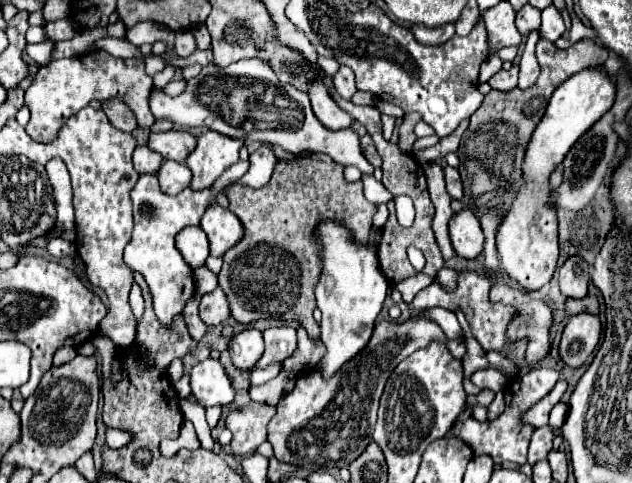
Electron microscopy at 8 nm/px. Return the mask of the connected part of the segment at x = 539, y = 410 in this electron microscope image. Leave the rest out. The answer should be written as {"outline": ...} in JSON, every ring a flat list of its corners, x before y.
{"outline":[[560,379,554,385,554,389,550,391,550,395,544,395,544,399,534,403,534,407,530,407,530,411,522,413,522,423,530,423,530,427,534,427,534,429,546,427,548,425,548,413,560,401,560,397,564,395,566,387,568,387,568,383,564,379]]}

